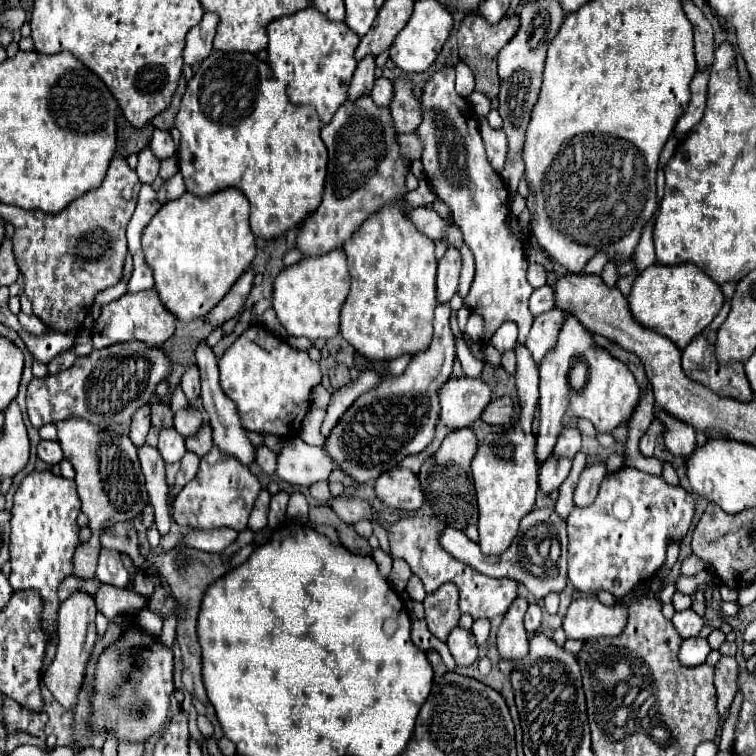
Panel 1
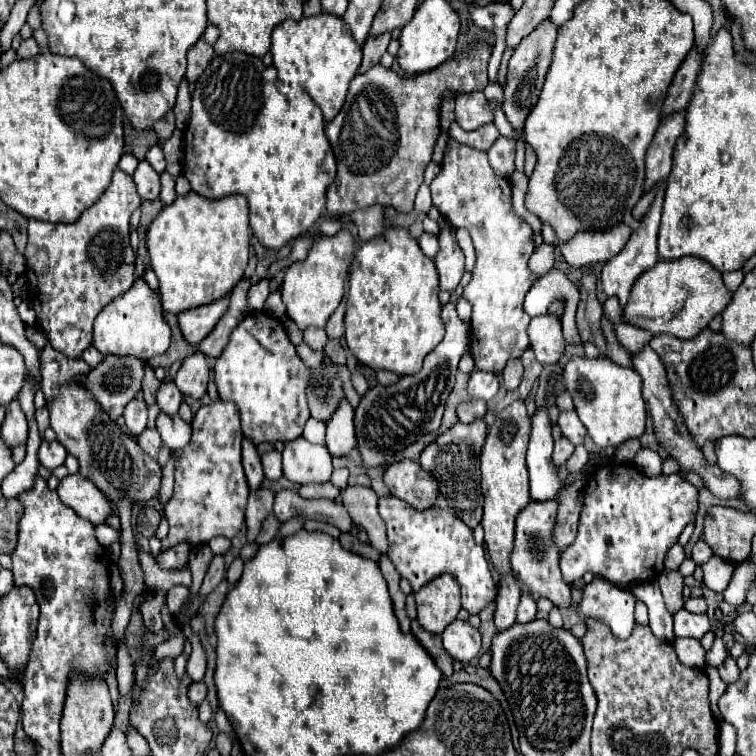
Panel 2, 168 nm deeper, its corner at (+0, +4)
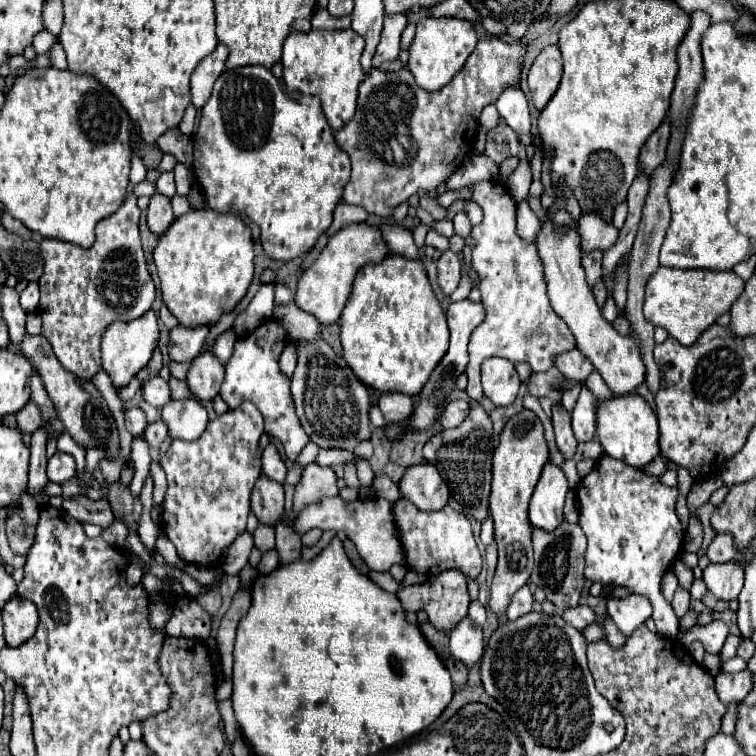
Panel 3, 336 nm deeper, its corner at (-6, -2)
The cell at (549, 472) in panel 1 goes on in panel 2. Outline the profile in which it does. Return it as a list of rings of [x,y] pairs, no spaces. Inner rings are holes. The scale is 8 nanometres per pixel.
[[[553,422],[553,440],[555,440],[555,452],[553,452],[553,462],[557,466],[565,464],[567,458],[573,454],[573,444],[561,434],[557,422]]]

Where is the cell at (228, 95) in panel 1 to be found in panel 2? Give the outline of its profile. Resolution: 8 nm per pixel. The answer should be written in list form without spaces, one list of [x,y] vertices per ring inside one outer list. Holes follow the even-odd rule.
[[[241,52],[215,56],[211,60],[211,64],[207,66],[207,70],[203,72],[203,76],[197,80],[195,90],[193,90],[193,110],[191,110],[191,120],[189,120],[189,126],[187,126],[187,134],[191,138],[191,154],[187,154],[185,160],[183,160],[183,176],[191,182],[193,192],[197,192],[205,198],[223,198],[223,196],[229,196],[229,194],[245,196],[248,200],[249,226],[253,235],[263,246],[267,246],[271,250],[279,250],[289,240],[305,234],[319,220],[319,216],[323,212],[323,206],[325,206],[325,190],[335,180],[337,162],[335,162],[331,144],[329,144],[323,128],[325,128],[325,120],[323,120],[323,114],[321,114],[319,106],[309,98],[309,94],[305,94],[305,90],[301,90],[301,88],[293,90],[293,88],[277,82],[277,70],[273,66],[265,66],[261,62],[261,58],[241,54]]]

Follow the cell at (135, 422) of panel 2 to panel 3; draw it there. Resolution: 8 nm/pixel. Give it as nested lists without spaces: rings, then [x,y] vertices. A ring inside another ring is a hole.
[[[127,408],[125,410],[125,426],[133,436],[143,436],[147,428],[147,416],[141,408]]]

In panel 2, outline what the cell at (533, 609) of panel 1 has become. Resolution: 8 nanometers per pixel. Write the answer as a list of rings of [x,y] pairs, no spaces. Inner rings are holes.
[[[521,592],[521,600],[517,606],[517,622],[531,622],[535,618],[535,612],[535,598],[529,592]]]

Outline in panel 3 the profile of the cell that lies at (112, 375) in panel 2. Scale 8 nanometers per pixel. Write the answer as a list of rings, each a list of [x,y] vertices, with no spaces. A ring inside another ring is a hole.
[[[133,378],[127,386],[123,386],[123,388],[115,388],[115,390],[117,390],[117,396],[119,396],[121,402],[129,402],[129,400],[141,390],[141,384],[137,382],[137,378]]]

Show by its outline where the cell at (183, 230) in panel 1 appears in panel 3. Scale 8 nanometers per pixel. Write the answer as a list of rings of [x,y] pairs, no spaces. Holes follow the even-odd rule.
[[[211,208],[189,210],[187,214],[173,220],[171,228],[159,236],[159,242],[153,252],[153,260],[161,280],[163,302],[171,310],[171,314],[179,320],[181,326],[199,326],[199,324],[215,324],[223,314],[231,312],[235,304],[247,294],[249,284],[253,280],[253,242],[251,230],[243,222],[241,216],[227,212],[217,214]]]

